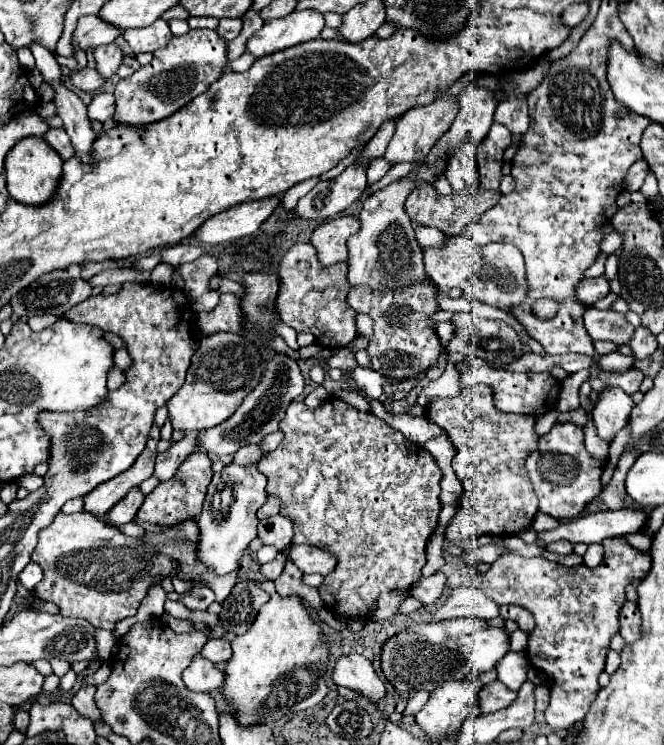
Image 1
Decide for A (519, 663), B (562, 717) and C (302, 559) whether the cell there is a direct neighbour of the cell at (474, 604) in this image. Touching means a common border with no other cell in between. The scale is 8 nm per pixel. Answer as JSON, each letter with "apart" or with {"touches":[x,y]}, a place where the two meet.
{"A":"apart","B":{"touches":[484,593]},"C":"apart"}

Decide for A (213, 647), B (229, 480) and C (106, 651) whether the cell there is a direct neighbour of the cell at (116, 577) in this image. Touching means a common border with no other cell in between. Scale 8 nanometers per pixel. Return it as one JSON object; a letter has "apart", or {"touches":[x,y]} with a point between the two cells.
{"A":"apart","B":{"touches":[195,549]},"C":{"touches":[105,629]}}

